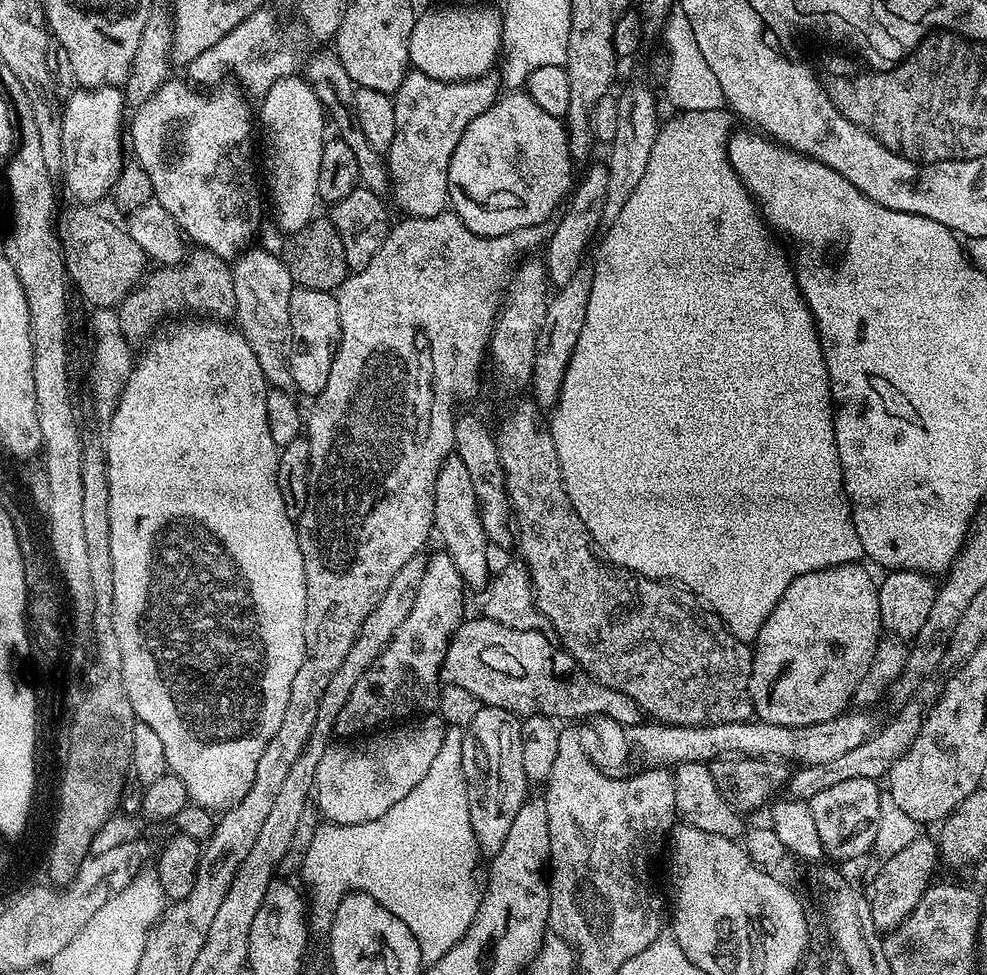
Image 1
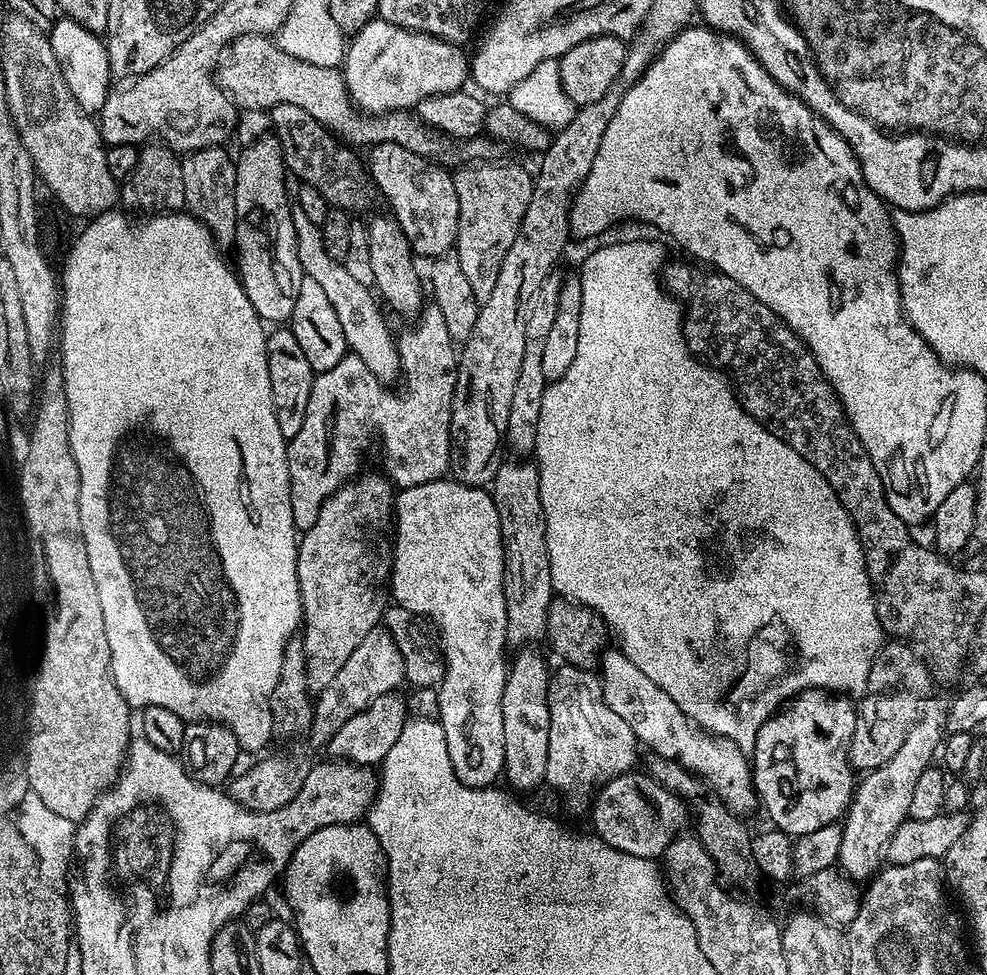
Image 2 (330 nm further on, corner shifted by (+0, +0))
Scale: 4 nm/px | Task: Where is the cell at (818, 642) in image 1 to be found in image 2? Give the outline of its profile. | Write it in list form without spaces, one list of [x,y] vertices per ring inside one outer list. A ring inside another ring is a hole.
[[[823,690],[802,692],[783,711],[757,727],[760,729],[756,732],[756,749],[750,752],[752,783],[756,786],[759,803],[773,820],[771,823],[774,828],[788,837],[814,834],[816,830],[837,823],[847,813],[848,805],[852,802],[854,769],[850,763],[850,753],[857,709],[848,700],[851,699]]]

